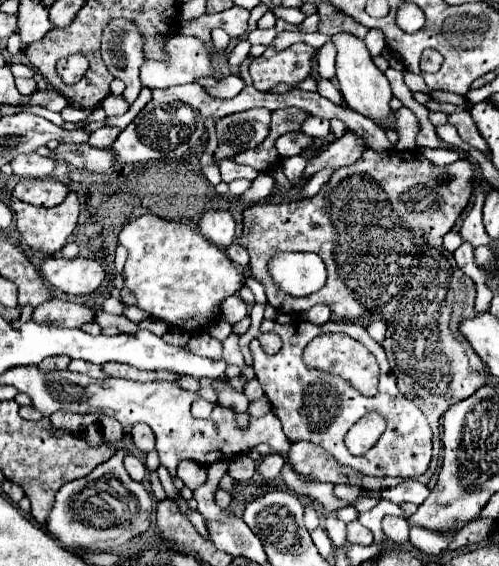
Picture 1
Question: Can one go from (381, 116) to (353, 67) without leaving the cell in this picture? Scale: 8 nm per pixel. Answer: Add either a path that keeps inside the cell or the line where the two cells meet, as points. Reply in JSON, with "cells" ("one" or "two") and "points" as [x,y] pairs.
{"cells":"one","points":[[369,92]]}

